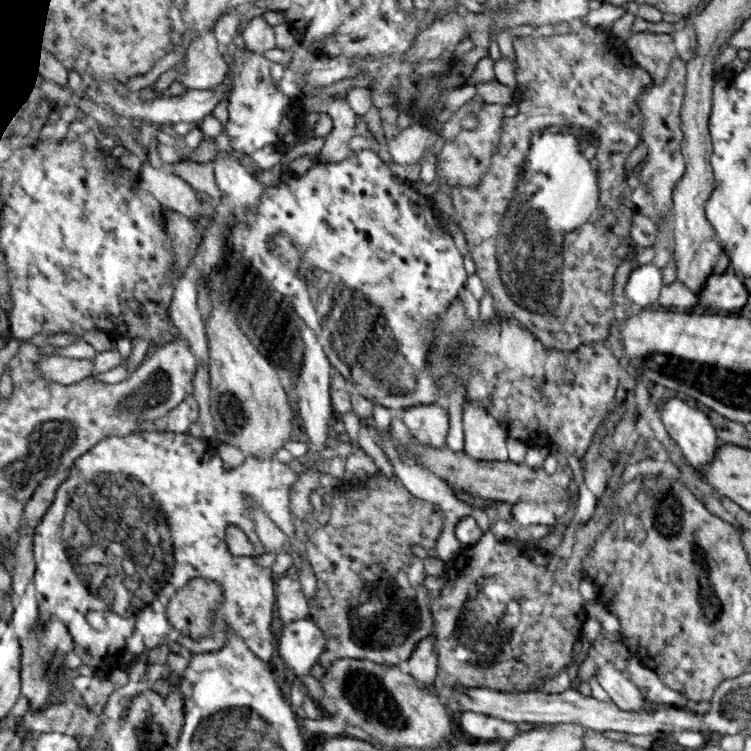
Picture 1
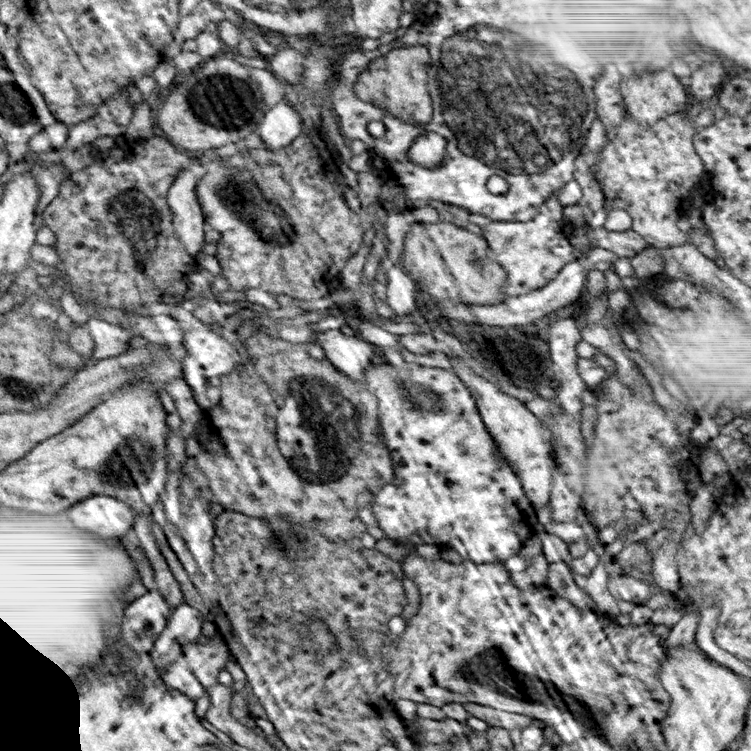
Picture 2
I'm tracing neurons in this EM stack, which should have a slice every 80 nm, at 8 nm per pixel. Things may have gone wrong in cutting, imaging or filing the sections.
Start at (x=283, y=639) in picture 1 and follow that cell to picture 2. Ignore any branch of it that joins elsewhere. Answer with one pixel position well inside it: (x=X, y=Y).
(x=281, y=124)

